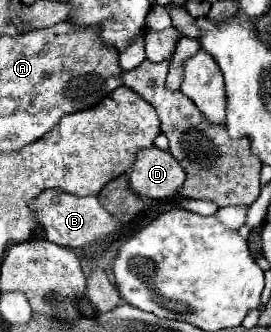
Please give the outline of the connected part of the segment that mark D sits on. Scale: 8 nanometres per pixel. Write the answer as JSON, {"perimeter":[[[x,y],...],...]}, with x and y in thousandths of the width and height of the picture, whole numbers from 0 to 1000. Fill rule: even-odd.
{"perimeter":[[[572,440],[506,464],[476,512],[483,566],[542,596],[638,596],[646,572],[683,548],[683,512],[653,482]]]}

